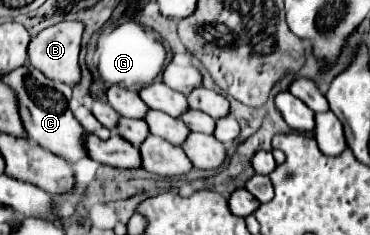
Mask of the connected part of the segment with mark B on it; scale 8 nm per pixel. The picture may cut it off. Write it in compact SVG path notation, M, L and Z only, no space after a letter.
M60 22L48 26L28 44L28 60L50 80L76 84L80 80L78 52L84 26L80 22Z

